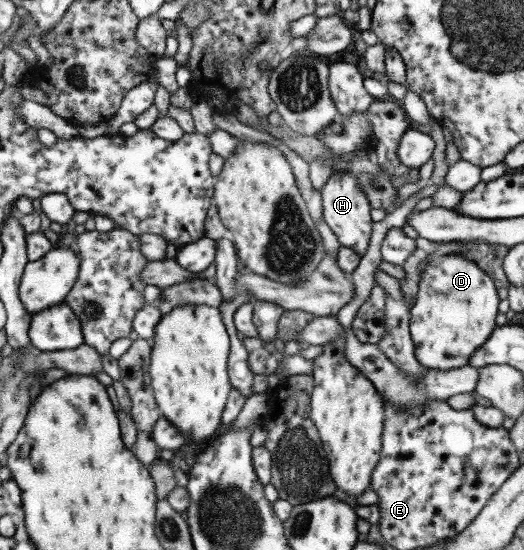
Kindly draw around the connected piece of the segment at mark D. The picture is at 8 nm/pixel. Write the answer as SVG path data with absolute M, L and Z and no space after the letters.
M456 253L430 259L419 277L415 301L409 307L409 335L414 343L414 357L420 366L448 370L469 364L472 352L486 342L496 327L494 318L499 313L497 306L500 301L492 279L474 261Z

